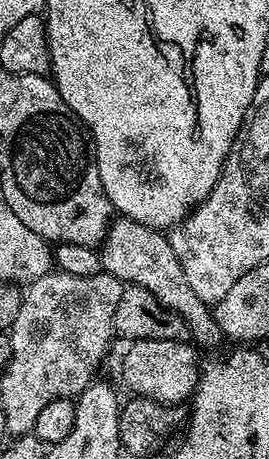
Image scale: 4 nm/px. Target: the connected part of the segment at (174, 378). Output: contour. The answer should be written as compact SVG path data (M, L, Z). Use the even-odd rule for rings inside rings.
M140 338L128 346L130 348L123 358L121 374L134 395L166 405L180 405L192 397L201 368L199 362L197 366L198 351L188 341Z

